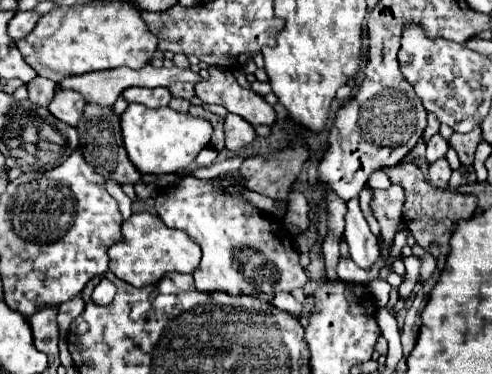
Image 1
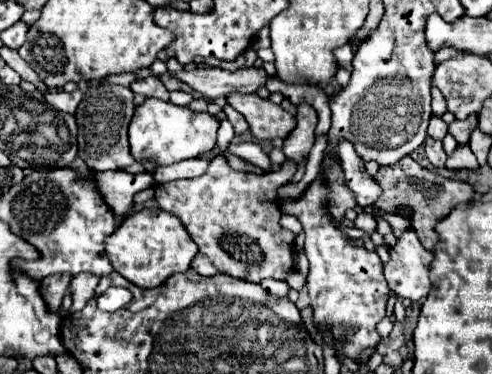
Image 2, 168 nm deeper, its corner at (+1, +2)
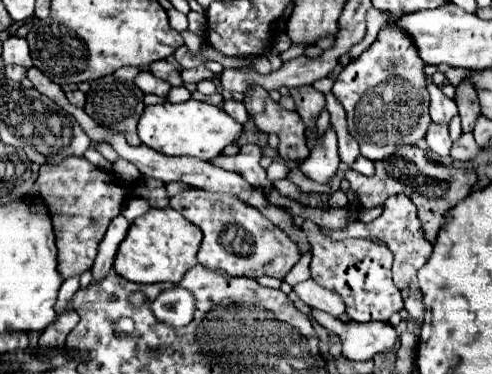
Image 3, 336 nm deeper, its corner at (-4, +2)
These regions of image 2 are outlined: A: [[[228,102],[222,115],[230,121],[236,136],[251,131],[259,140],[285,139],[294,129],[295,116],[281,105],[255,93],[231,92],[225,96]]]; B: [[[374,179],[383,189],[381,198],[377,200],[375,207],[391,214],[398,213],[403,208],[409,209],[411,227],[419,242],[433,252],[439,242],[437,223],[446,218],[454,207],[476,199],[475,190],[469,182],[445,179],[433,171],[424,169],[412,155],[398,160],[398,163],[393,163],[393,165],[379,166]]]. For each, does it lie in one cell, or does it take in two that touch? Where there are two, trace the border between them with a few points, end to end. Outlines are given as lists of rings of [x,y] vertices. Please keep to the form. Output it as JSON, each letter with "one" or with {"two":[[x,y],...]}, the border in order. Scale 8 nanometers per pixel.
{"A":{"two":[[228,105],[231,105],[245,118],[249,130]]},"B":"one"}

